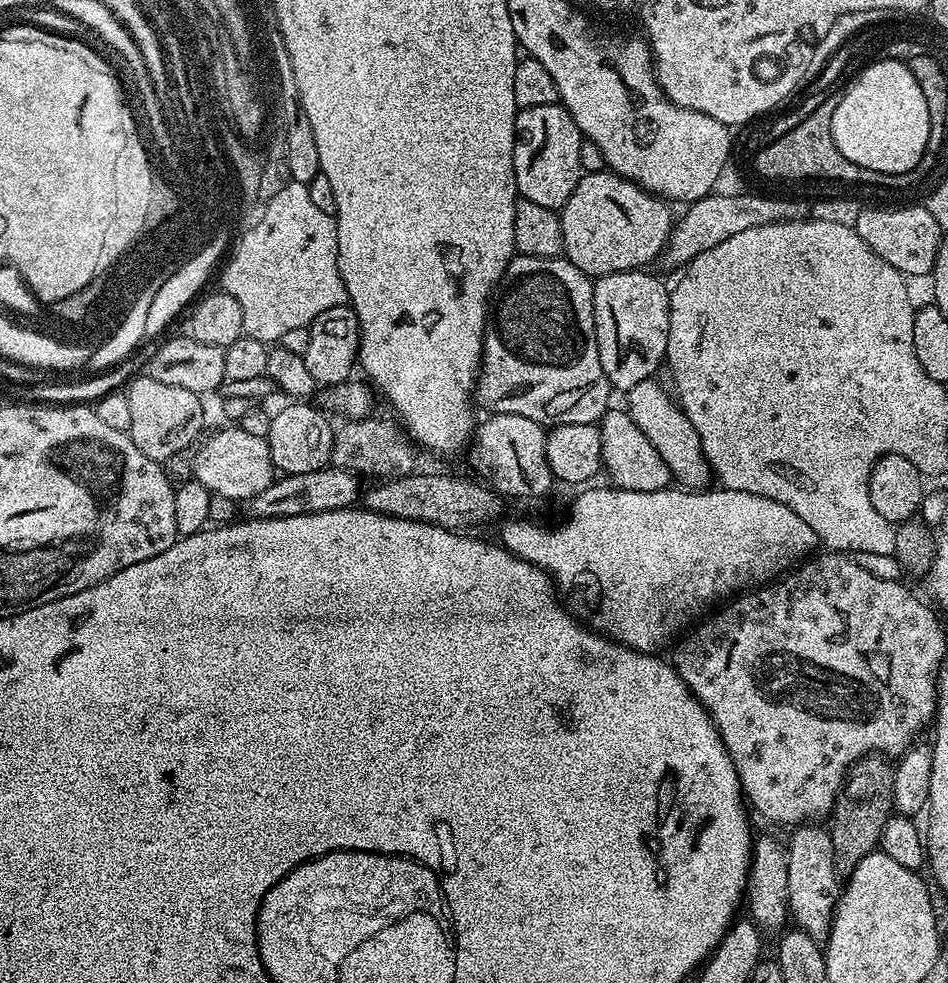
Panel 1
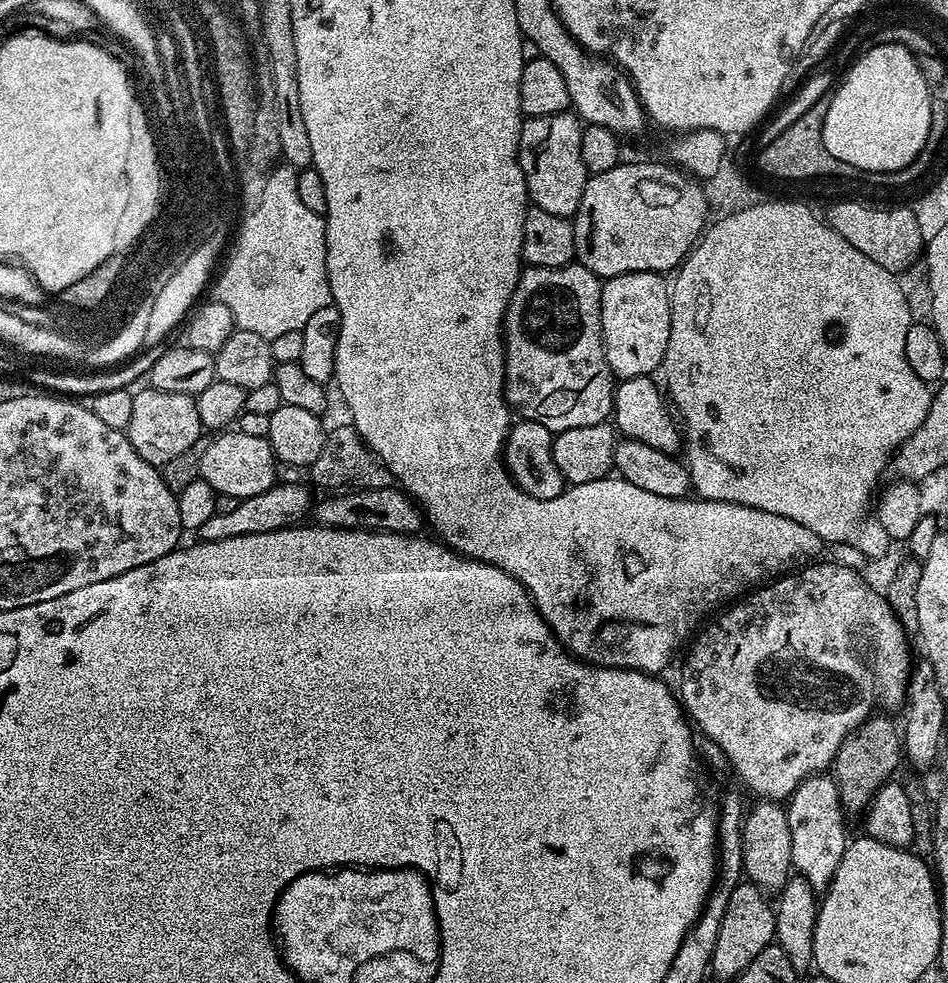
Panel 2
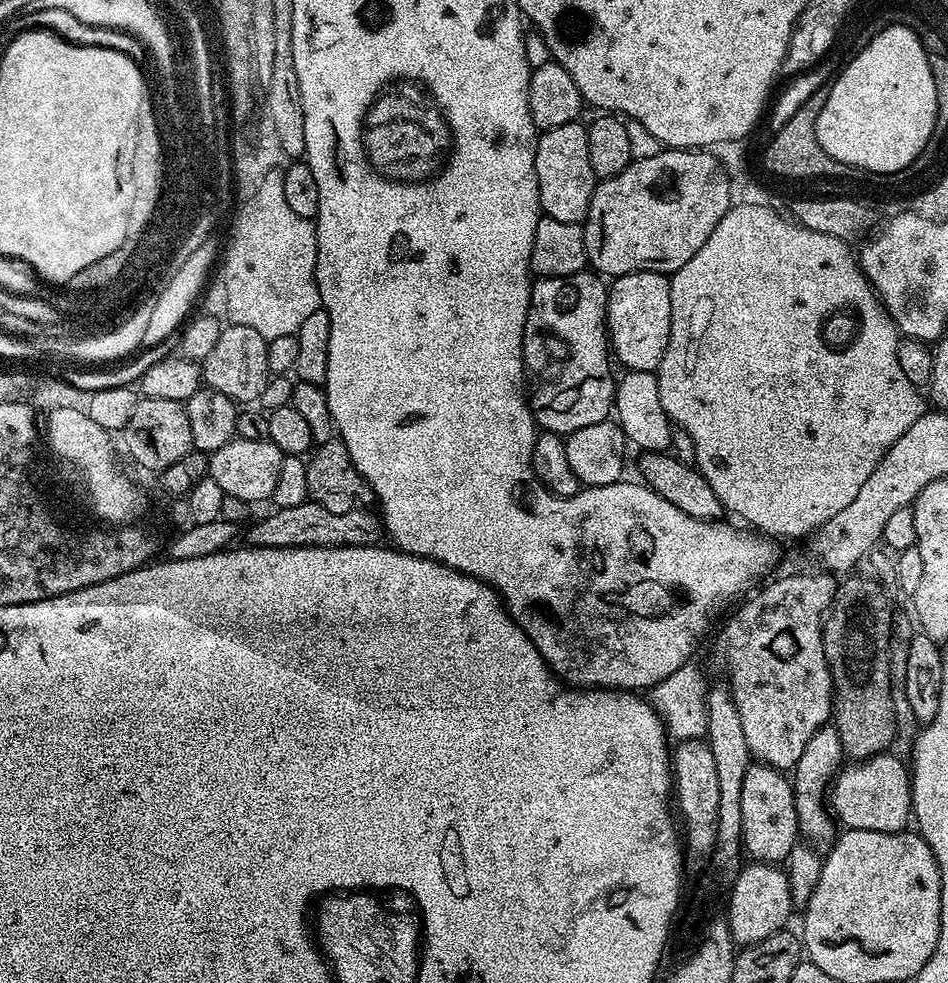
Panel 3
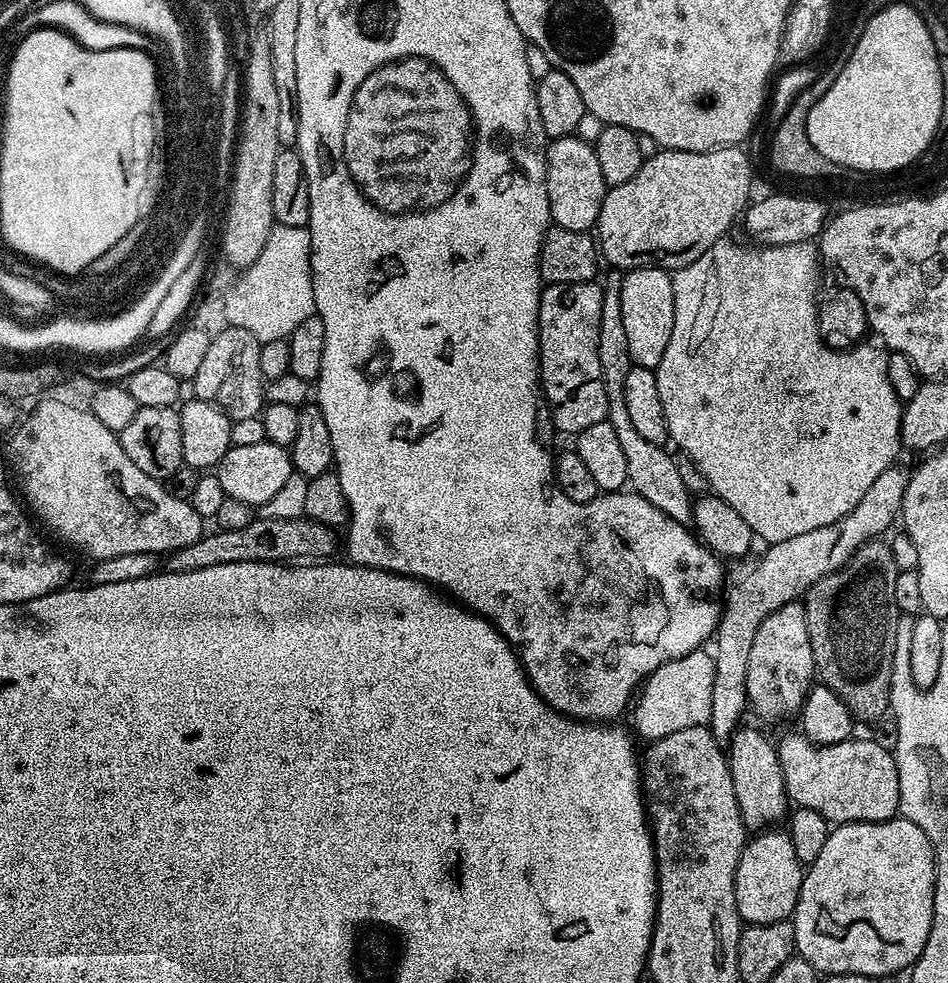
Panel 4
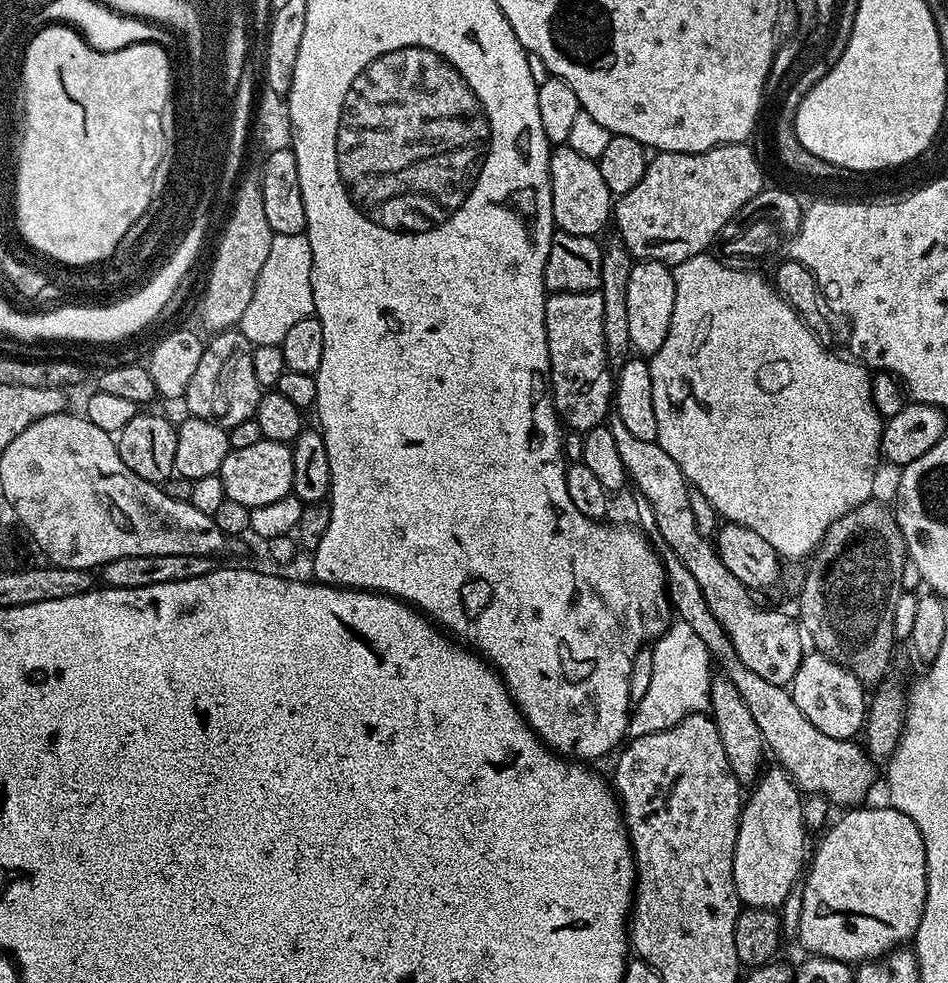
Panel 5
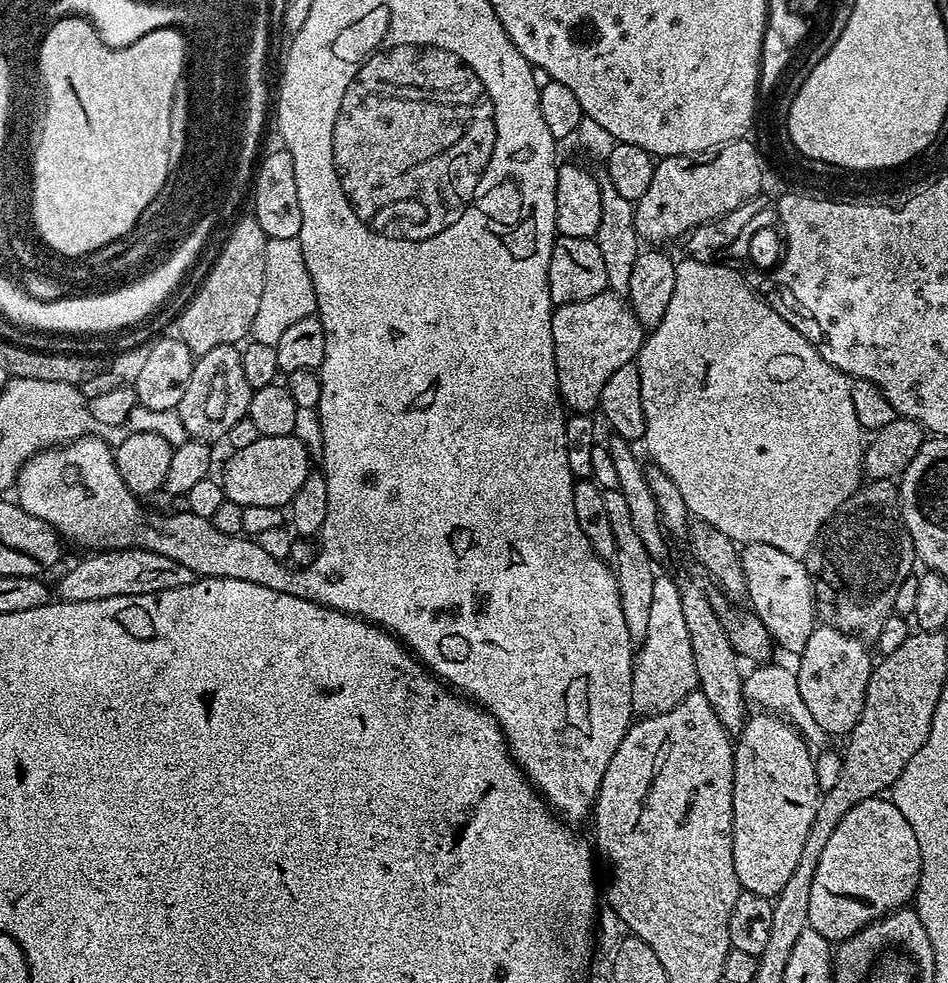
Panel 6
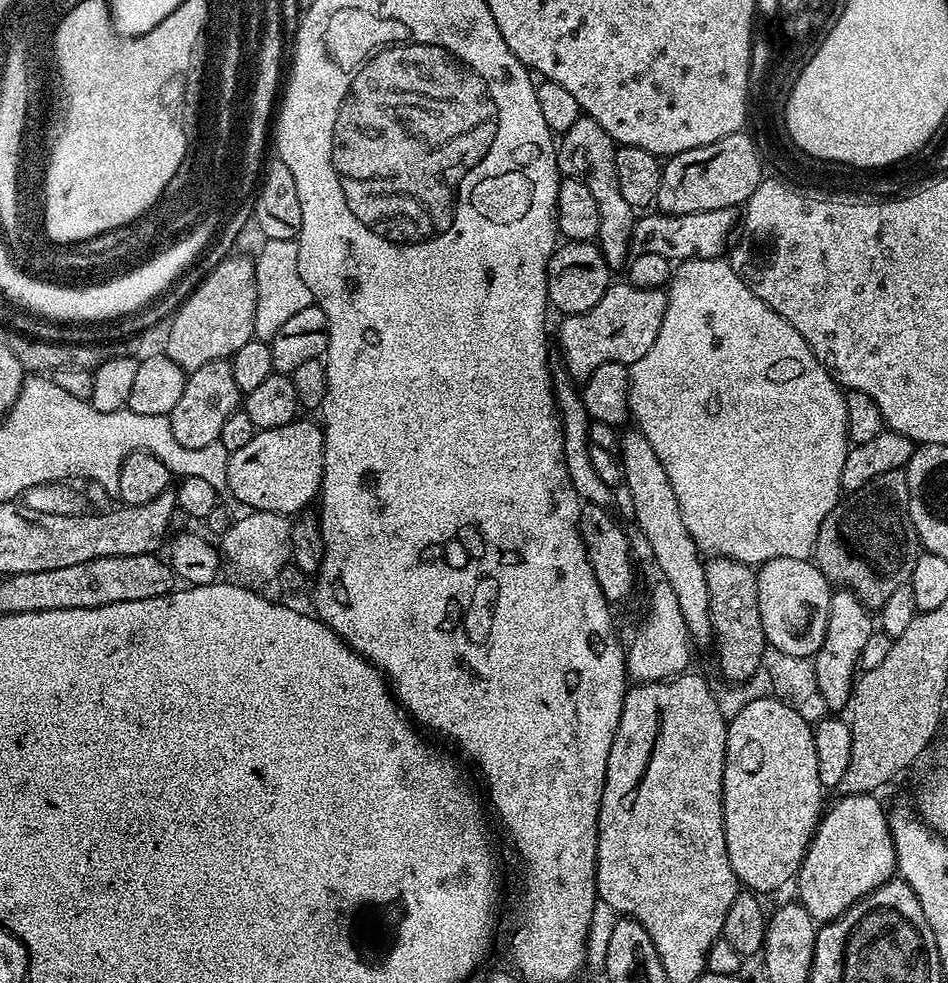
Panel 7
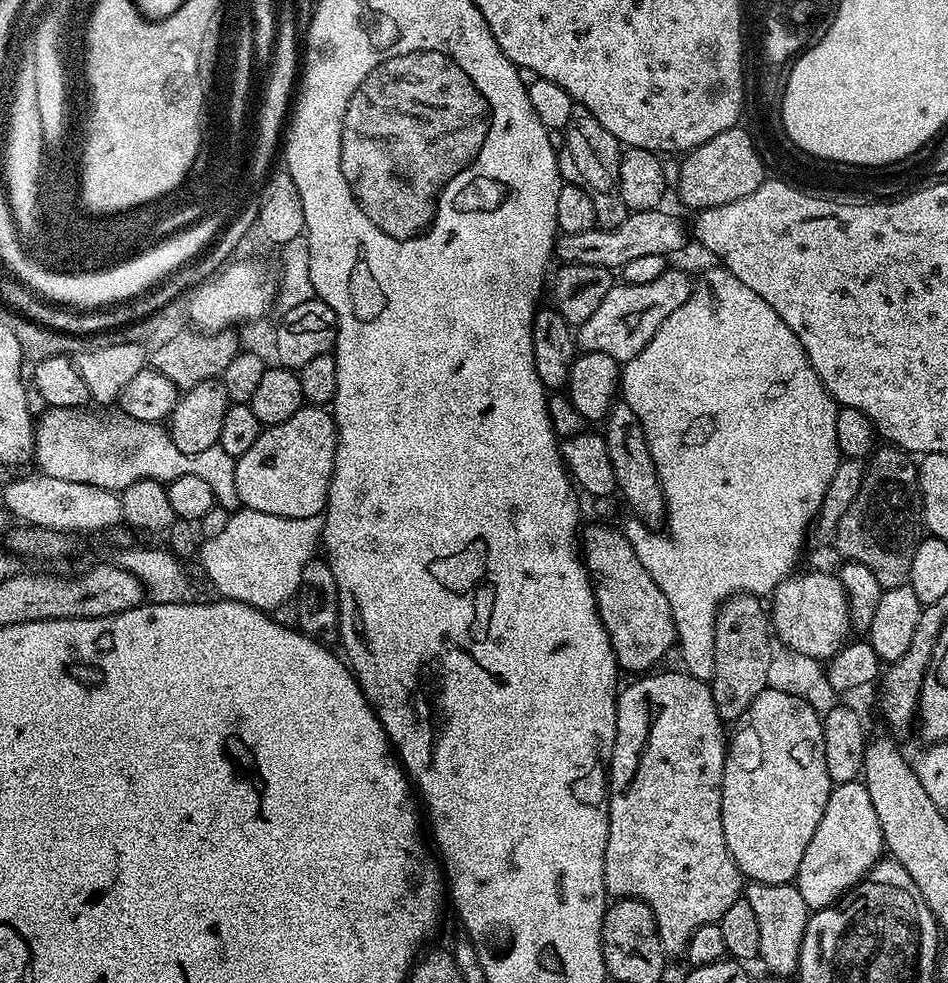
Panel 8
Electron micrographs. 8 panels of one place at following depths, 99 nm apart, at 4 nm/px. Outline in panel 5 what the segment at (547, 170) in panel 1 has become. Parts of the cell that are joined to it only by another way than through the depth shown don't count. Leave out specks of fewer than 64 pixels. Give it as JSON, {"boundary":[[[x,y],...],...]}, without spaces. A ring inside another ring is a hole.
{"boundary":[[[556,146],[548,158],[548,173],[552,187],[552,223],[566,234],[599,237],[604,227],[609,227],[614,212],[614,195],[607,188],[597,161],[583,156],[573,146]]]}

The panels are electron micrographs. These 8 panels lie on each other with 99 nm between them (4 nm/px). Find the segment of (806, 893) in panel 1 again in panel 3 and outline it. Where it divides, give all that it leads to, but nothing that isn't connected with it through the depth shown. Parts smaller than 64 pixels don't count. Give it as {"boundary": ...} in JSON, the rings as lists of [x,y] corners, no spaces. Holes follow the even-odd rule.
{"boundary":[[[825,726],[816,731],[814,738],[810,738],[810,742],[806,742],[806,750],[802,750],[802,758],[798,758],[796,763],[791,782],[792,792],[796,796],[798,826],[801,837],[812,846],[831,845],[837,835],[838,828],[834,823],[826,793],[836,773],[840,771],[844,759],[844,747],[840,741],[840,733],[835,727]]]}

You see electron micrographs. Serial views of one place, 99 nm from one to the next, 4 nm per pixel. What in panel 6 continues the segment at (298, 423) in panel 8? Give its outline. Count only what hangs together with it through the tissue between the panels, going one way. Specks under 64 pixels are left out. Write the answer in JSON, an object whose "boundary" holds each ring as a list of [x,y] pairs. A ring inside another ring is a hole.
{"boundary":[[[296,434],[278,438],[260,436],[251,446],[235,449],[224,464],[222,483],[225,497],[238,502],[246,510],[291,505],[294,494],[298,494],[310,471],[308,448],[298,437]]]}

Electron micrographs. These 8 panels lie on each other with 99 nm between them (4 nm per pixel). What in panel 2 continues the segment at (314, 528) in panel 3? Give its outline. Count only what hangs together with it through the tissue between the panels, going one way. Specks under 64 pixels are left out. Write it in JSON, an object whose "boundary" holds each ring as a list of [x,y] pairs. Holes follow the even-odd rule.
{"boundary":[[[391,486],[382,489],[364,489],[348,490],[343,494],[332,494],[315,505],[314,517],[315,523],[326,528],[360,528],[363,532],[402,532],[405,534],[416,534],[423,529],[426,524],[426,517],[419,504],[413,497],[399,487]]]}

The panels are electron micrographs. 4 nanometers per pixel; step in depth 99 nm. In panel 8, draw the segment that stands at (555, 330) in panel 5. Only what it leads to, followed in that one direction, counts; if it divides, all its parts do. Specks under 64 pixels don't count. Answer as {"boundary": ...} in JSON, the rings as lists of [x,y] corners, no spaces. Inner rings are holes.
{"boundary":[[[670,266],[654,282],[645,282],[642,286],[634,286],[623,282],[617,283],[602,298],[602,303],[586,322],[579,325],[578,344],[585,352],[601,352],[610,354],[617,362],[627,362],[634,359],[644,349],[646,342],[654,338],[658,326],[686,302],[692,293],[693,277],[688,277],[682,269]]]}

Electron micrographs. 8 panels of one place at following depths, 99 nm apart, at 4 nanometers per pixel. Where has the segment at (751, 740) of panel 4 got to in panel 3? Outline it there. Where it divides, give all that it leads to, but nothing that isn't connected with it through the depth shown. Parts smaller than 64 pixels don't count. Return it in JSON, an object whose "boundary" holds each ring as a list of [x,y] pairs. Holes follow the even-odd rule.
{"boundary":[[[759,762],[749,763],[746,778],[742,778],[742,834],[740,839],[743,851],[747,855],[749,852],[752,855],[749,857],[753,861],[777,866],[783,865],[787,861],[790,850],[801,839],[798,812],[796,810],[796,796],[792,792],[792,782],[781,769],[769,768],[767,764]]]}

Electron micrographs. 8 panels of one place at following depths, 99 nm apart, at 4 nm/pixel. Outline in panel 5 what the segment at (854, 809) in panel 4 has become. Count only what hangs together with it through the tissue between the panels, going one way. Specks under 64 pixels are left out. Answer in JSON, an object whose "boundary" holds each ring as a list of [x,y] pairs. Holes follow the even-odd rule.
{"boundary":[[[739,657],[726,660],[719,669],[734,682],[754,722],[762,730],[765,747],[776,756],[775,761],[791,774],[801,793],[824,796],[832,806],[860,806],[867,801],[864,799],[876,780],[876,768],[872,765],[875,764],[873,757],[855,739],[843,740],[822,734],[822,730],[813,726],[810,718],[806,718],[806,714],[795,705],[791,693],[783,685],[759,677]]]}

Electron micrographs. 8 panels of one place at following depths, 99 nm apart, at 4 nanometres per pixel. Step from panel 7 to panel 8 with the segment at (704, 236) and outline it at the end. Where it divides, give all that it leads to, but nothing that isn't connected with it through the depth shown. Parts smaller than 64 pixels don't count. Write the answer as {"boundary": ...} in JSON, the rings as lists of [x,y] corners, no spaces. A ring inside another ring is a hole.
{"boundary":[[[659,207],[645,212],[629,211],[622,226],[586,230],[582,234],[563,234],[557,239],[554,256],[561,265],[581,264],[582,266],[602,266],[613,270],[623,270],[626,262],[643,258],[646,254],[662,254],[671,257],[672,252],[680,252],[684,243],[690,240],[690,232],[676,216],[662,212]]]}

